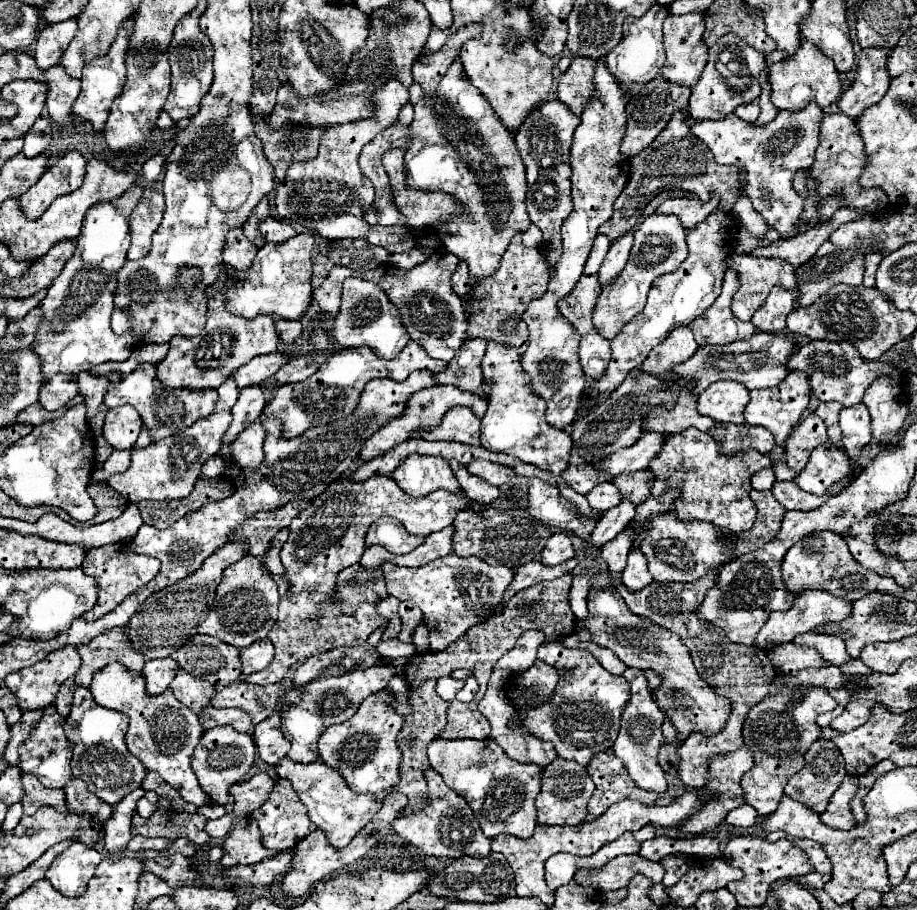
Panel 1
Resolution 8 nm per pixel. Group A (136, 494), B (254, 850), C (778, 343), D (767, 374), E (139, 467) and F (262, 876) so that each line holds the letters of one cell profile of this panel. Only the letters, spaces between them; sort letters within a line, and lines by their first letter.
A E
B
C D
F

